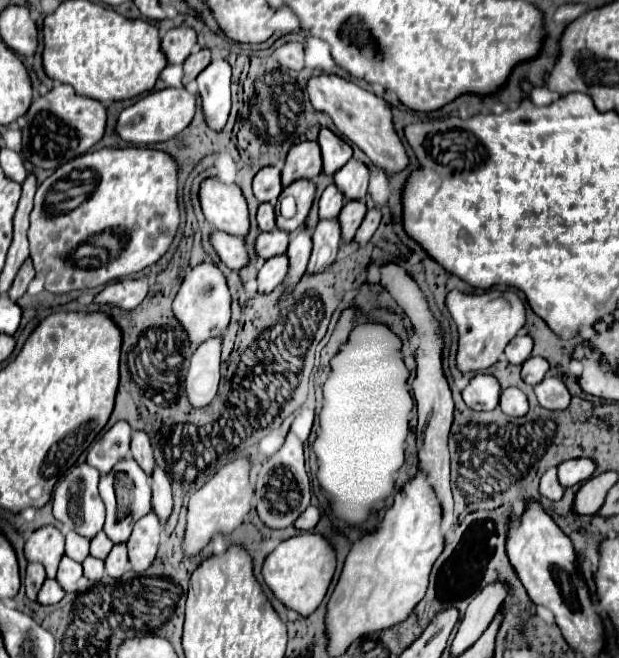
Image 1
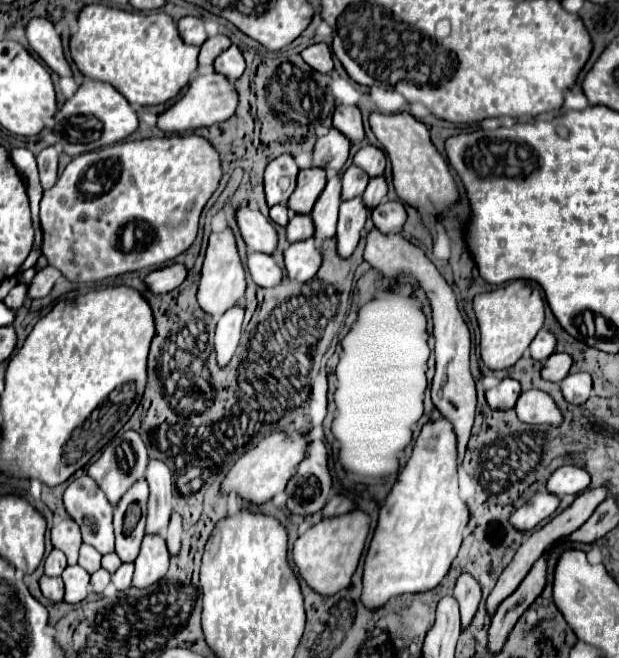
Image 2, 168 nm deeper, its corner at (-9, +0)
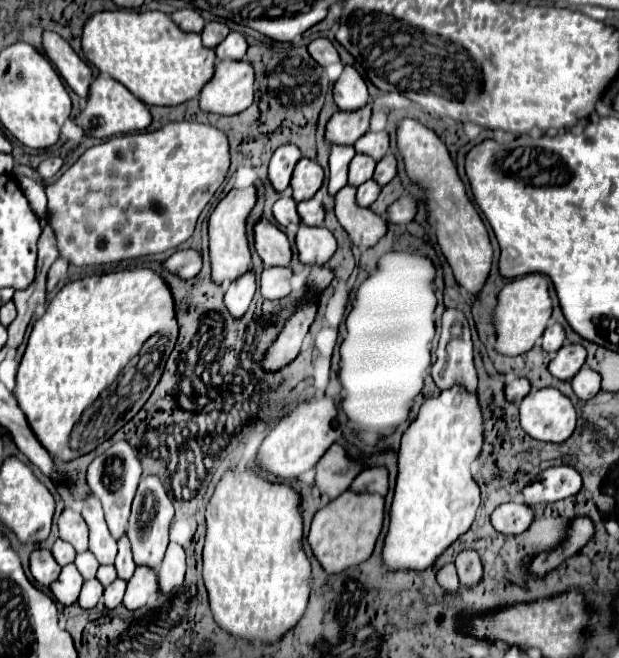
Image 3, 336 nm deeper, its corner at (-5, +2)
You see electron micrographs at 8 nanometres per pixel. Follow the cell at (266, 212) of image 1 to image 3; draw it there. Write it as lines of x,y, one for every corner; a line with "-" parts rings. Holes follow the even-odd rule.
288,195
280,197
280,199
274,203
272,211
274,211
274,217
276,217
276,221
278,221
280,225
284,225
284,227
290,225
290,223
300,225
300,215
298,215
298,211
296,211
296,201
294,201
292,197
288,197

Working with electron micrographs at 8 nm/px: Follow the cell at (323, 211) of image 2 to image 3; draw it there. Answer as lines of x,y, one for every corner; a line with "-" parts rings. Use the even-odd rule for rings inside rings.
332,145
330,177
328,177
330,195
336,195
348,183
348,165
354,155
356,155
354,145

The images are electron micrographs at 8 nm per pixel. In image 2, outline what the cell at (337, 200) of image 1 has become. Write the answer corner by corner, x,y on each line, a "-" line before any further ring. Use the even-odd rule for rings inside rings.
350,165
344,171
340,185
342,185
342,191
340,191
342,193
342,201
348,201
352,197
360,197
362,191
366,189
366,185
368,185
368,175
362,173
362,169

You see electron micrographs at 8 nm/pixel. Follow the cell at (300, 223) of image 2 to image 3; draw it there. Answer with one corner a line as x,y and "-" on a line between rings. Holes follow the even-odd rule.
316,199
298,203
298,213
300,213
300,217
302,217
302,223
308,223
310,227
322,225
322,223
324,223
324,217
326,217
324,205
322,205
320,201
316,201

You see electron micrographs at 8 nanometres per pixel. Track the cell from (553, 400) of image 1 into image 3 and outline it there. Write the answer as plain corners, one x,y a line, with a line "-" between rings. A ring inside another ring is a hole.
584,365
580,371
578,371
578,375
574,375
572,377
572,389
574,389
574,393
580,397
580,399
584,399
584,401
588,401
588,399
592,399
602,387
600,387
600,381
602,381
602,377
600,377
600,373
596,373
596,371
592,371
588,365

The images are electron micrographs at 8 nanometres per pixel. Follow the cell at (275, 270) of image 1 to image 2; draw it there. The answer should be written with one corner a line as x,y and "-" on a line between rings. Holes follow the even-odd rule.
306,239
306,241
298,241
292,243
286,251
284,251
284,271
286,277
290,281
298,281
304,283
308,279
314,277
314,273
320,267
320,251
316,247
316,241

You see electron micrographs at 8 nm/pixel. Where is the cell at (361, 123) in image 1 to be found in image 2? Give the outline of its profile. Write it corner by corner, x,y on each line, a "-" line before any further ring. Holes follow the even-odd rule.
370,111
368,121
374,137
378,139
382,151
388,155
392,163
392,183
402,201
410,205
422,205
428,209
430,215
436,215
444,205
458,199
458,191
450,175
448,163
430,143
430,135
418,119
414,119
406,111
392,115

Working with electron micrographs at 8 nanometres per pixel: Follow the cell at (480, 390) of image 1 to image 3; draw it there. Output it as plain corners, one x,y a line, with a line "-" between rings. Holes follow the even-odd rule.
516,379
512,383
506,385
506,399
508,401
516,401
520,403
520,399
524,399
524,395
528,395
530,391
530,381
528,379

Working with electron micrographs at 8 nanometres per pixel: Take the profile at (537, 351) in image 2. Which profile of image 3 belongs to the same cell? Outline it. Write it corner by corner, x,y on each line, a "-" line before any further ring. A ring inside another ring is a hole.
554,323
550,325
546,331
544,331
544,337
542,337
542,349
548,351
548,353
556,353
566,341
566,331
560,323

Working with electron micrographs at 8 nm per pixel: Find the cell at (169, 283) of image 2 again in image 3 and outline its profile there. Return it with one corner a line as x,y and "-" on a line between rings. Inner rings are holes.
182,249
176,251
172,257
166,259
164,267
170,273
176,273
182,279
192,279
200,273
202,269
202,253
196,249

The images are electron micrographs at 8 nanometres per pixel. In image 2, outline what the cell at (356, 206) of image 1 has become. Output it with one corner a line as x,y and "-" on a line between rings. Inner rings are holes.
376,177
368,183
366,191
362,193
362,201
366,209
374,209
380,205
380,201
386,197
386,181
382,177

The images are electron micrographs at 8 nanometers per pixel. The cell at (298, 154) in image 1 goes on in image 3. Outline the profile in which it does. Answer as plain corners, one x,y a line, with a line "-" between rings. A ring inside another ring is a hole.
370,103
364,105
360,111
336,111
326,127
328,143
354,145
356,139
368,131
370,113
372,113

